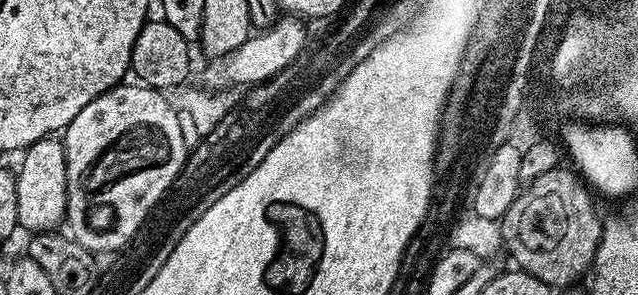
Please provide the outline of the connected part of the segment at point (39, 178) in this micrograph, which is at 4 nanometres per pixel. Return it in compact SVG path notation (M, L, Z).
M57 136L42 137L32 143L21 154L22 162L16 168L16 215L18 224L24 230L30 229L31 234L57 230L66 220L66 160L64 147Z

